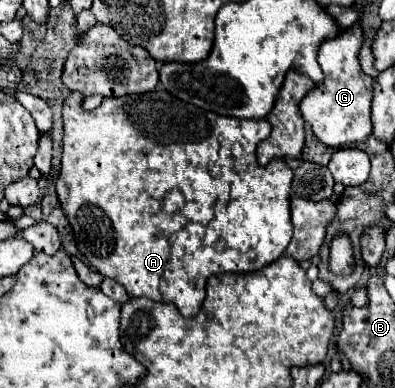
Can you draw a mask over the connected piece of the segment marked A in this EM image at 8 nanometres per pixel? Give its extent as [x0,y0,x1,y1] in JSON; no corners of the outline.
[56,88,292,316]

